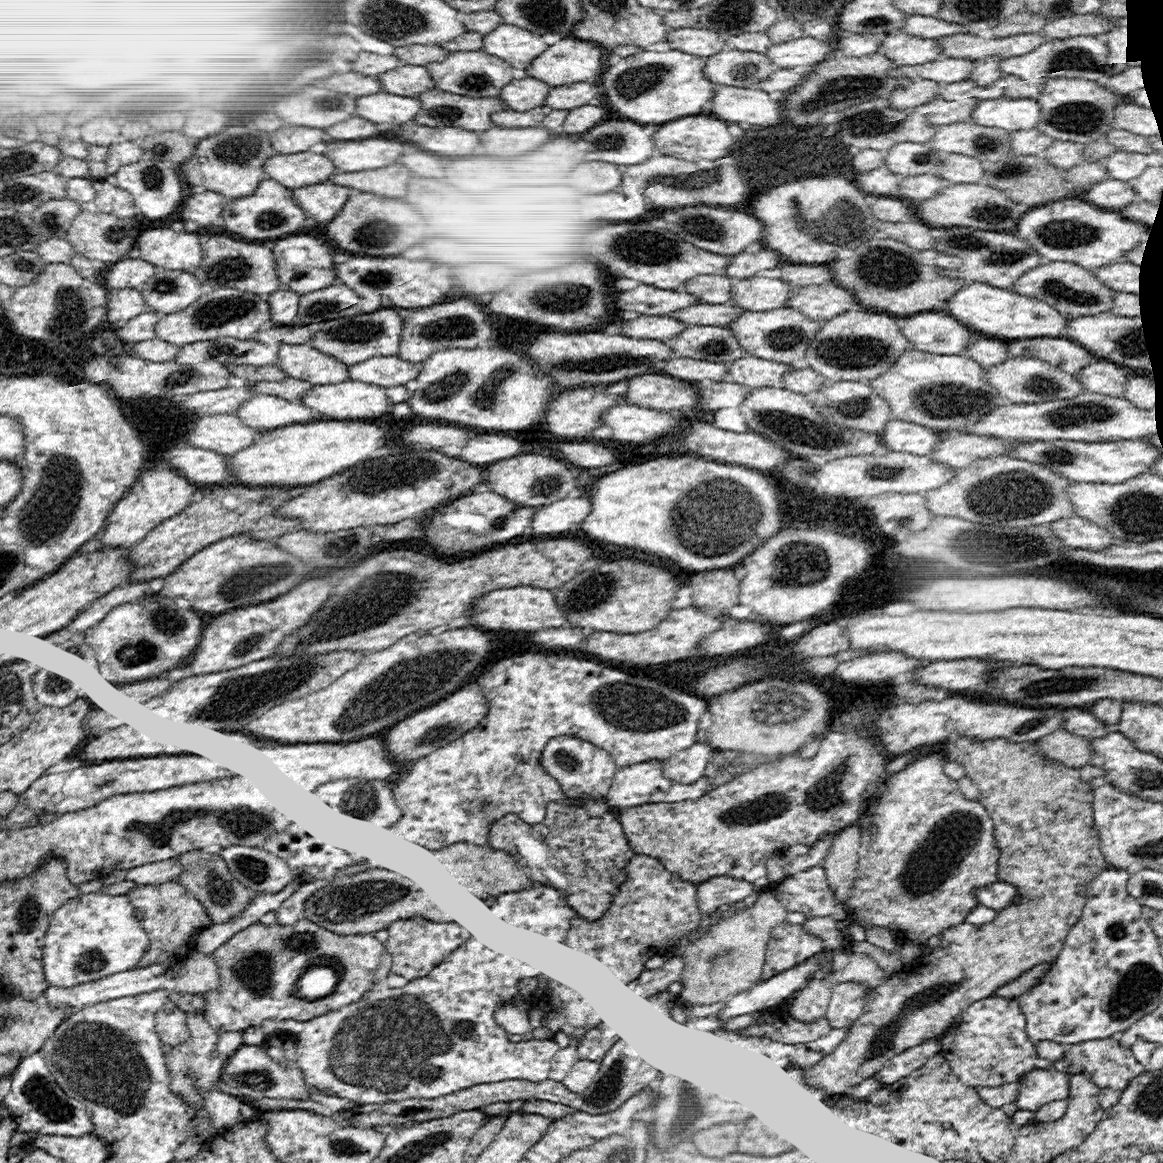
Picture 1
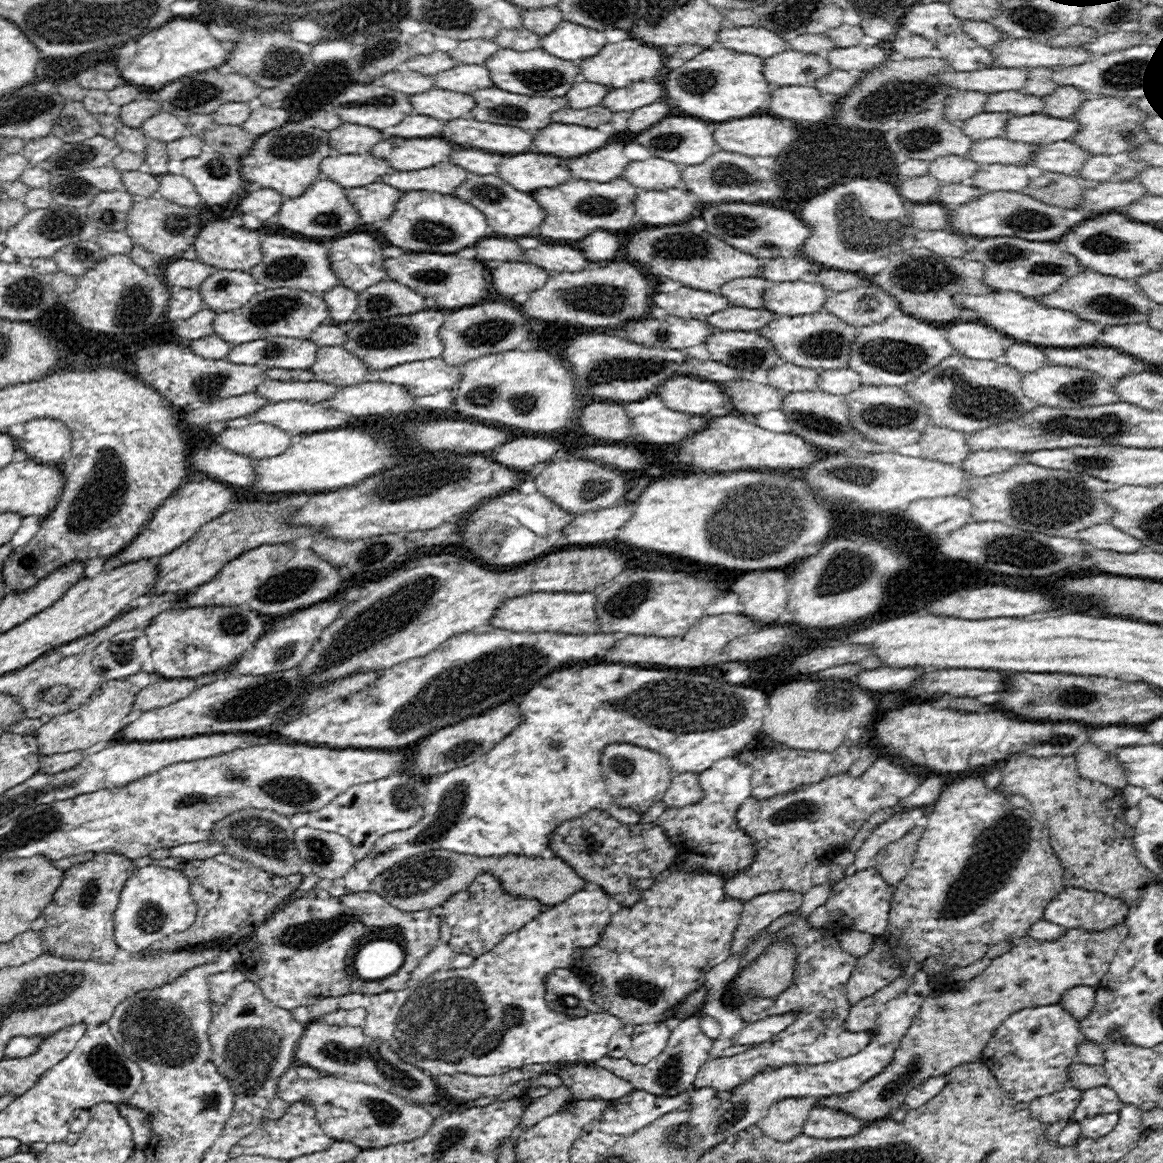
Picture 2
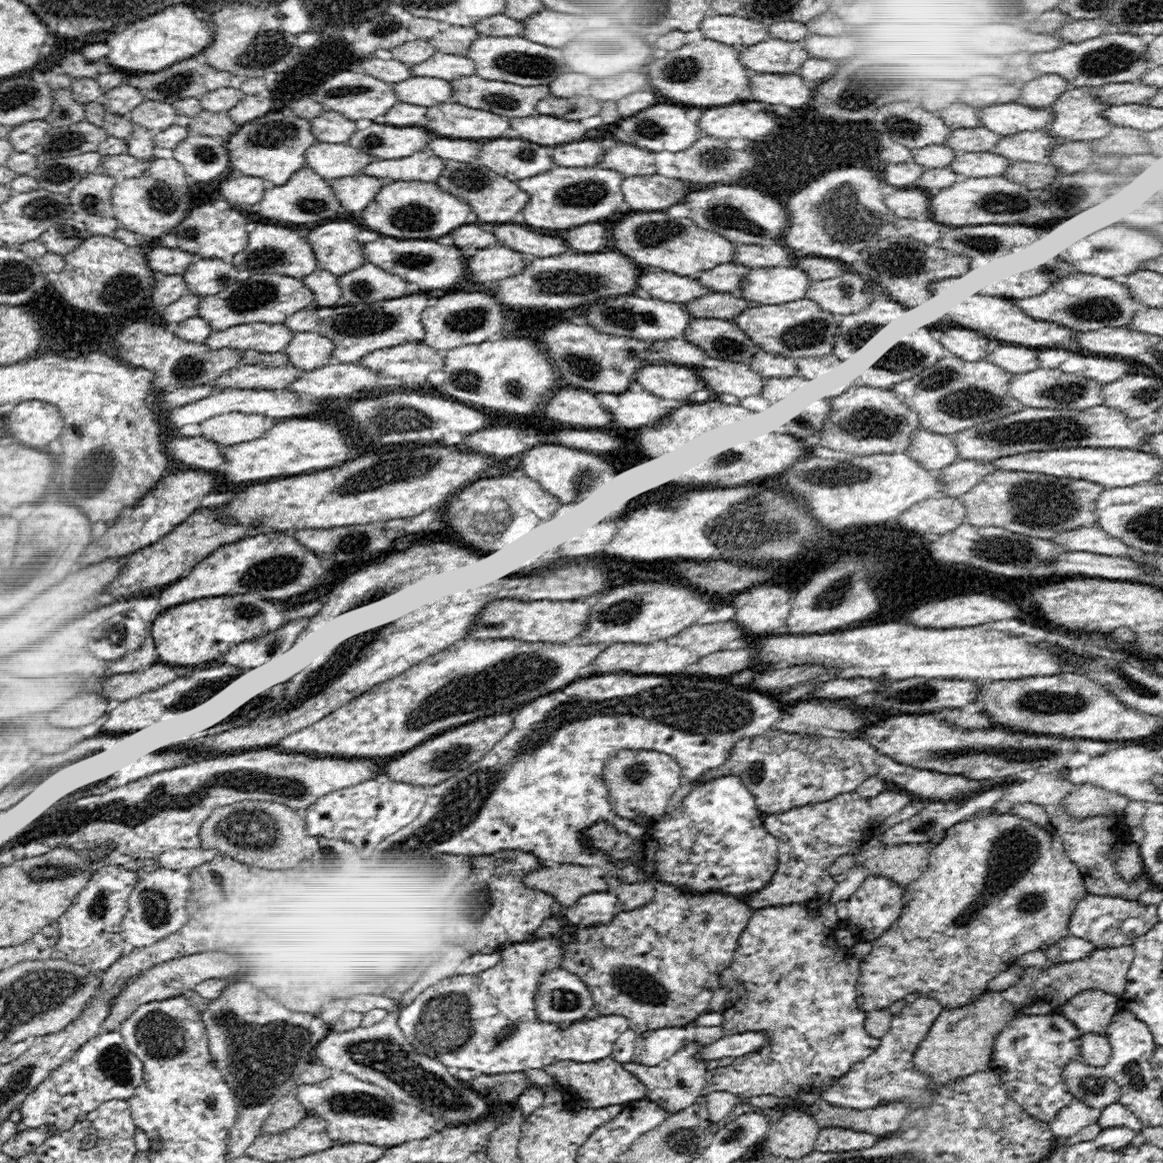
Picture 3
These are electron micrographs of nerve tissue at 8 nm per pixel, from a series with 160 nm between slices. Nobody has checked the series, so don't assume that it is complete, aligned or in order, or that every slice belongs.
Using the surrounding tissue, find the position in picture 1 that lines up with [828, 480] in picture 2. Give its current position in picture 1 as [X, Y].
[777, 472]

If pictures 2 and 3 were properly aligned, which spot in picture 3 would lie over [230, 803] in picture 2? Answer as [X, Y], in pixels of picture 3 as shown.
[234, 810]

